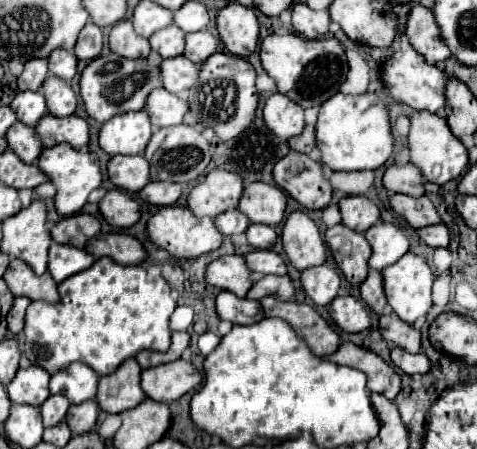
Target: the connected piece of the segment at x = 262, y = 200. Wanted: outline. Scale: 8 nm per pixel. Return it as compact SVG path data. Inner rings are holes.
M249 183L239 199L239 211L251 219L249 223L277 225L285 217L287 197L277 185Z

